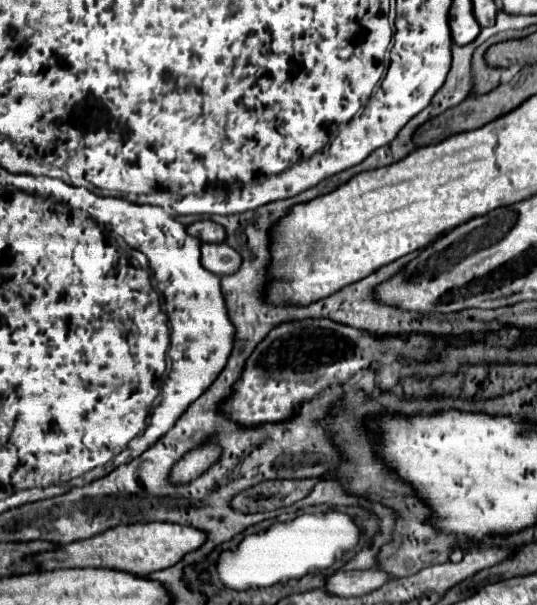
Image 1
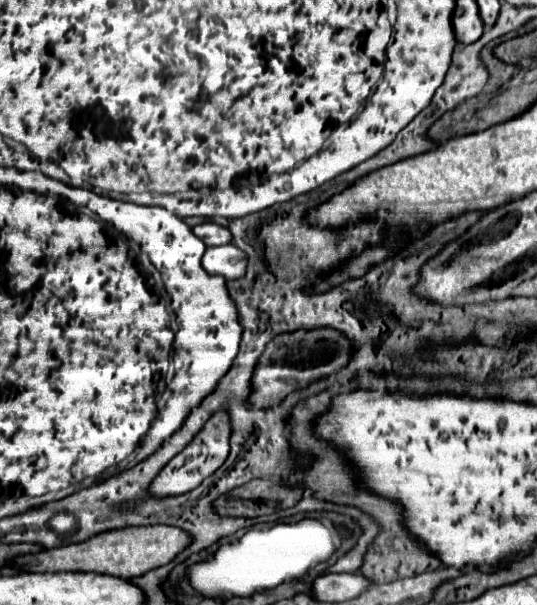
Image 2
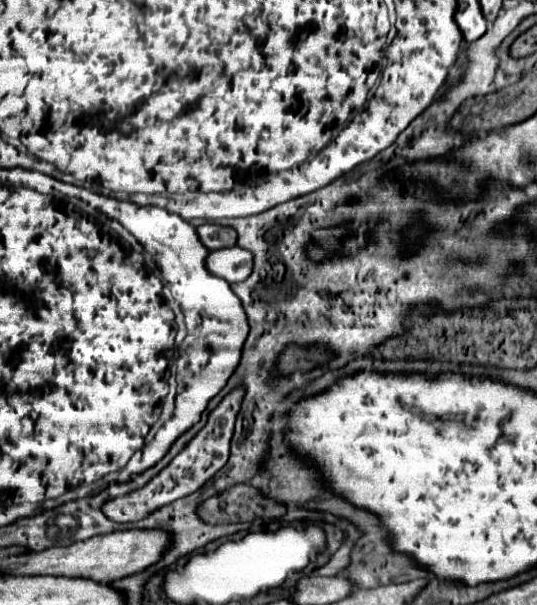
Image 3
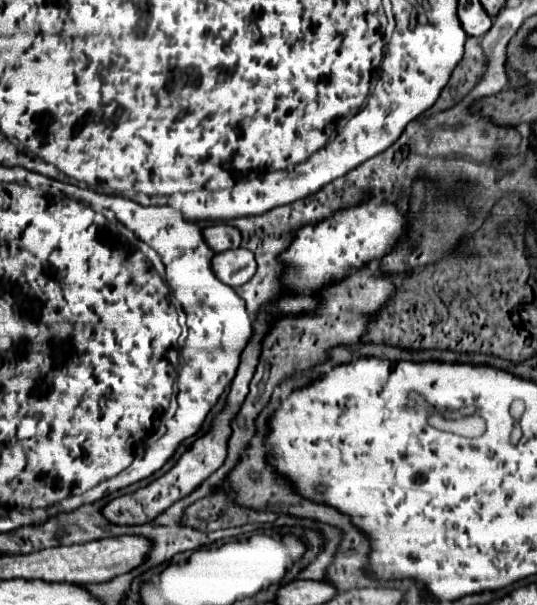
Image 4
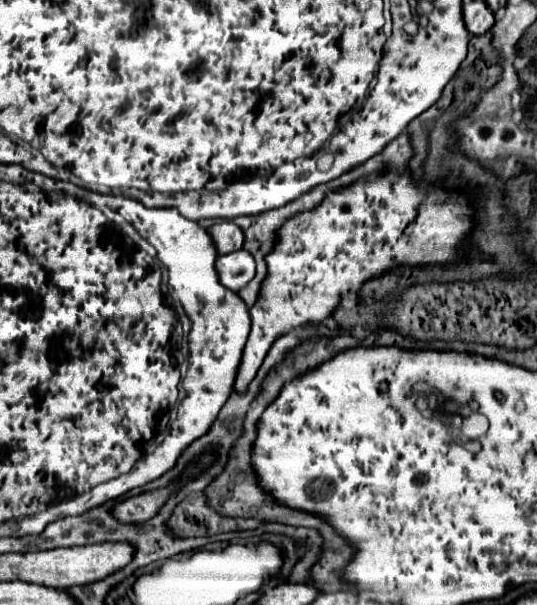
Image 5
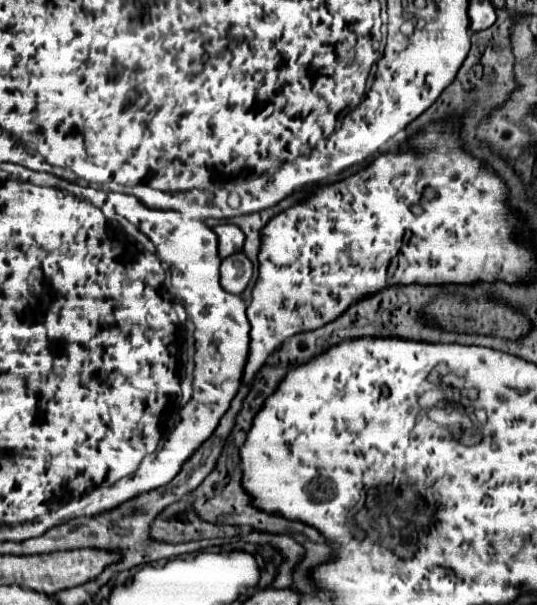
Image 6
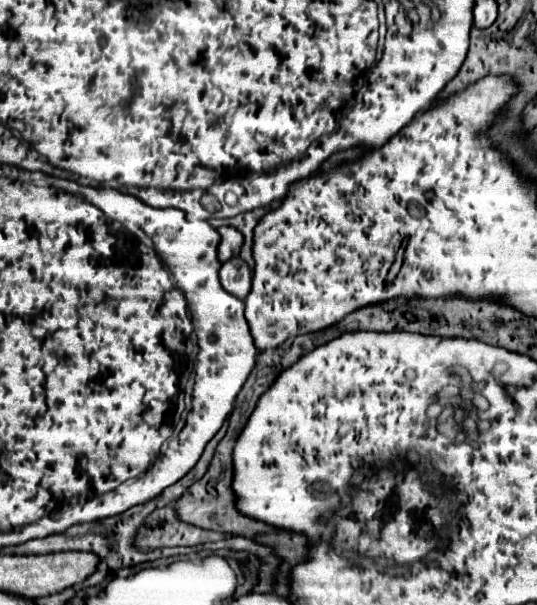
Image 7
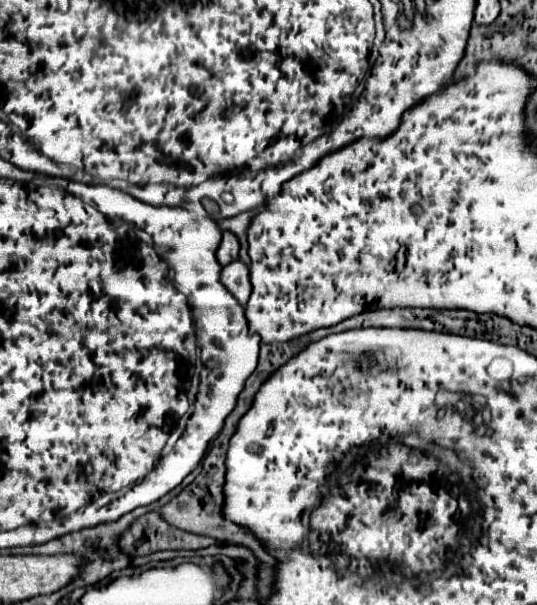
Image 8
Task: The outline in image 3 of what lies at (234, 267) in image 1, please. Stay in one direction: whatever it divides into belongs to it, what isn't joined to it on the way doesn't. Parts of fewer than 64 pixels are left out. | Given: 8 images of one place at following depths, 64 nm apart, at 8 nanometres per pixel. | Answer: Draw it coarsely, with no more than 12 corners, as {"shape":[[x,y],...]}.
{"shape":[[232,246],[210,252],[206,266],[228,284],[252,274],[252,252]]}

